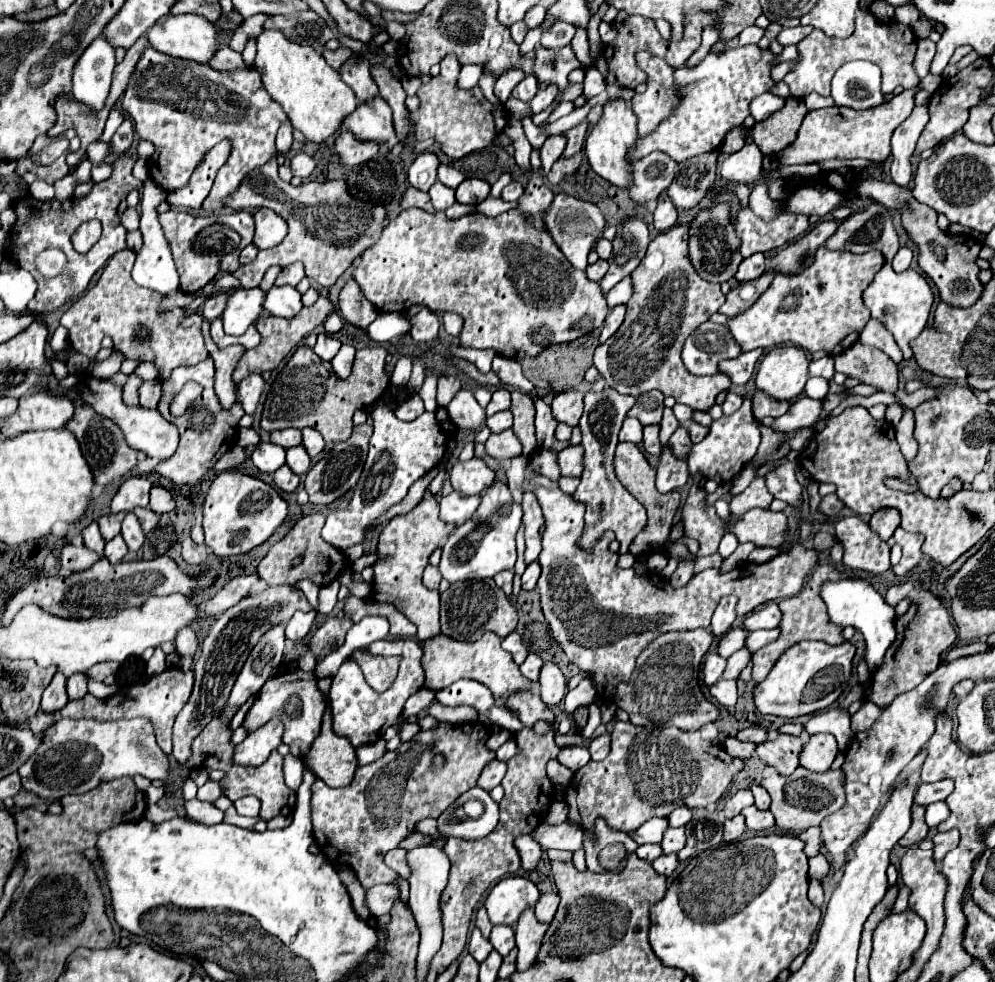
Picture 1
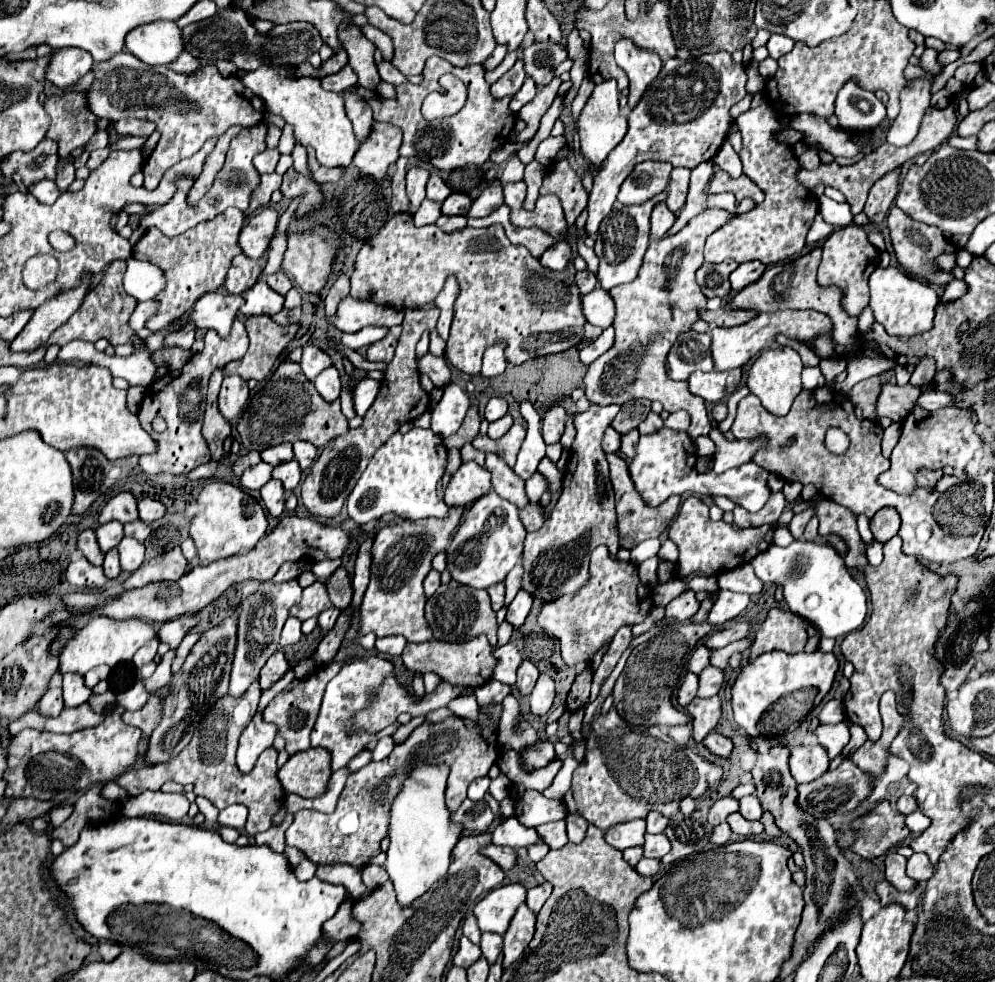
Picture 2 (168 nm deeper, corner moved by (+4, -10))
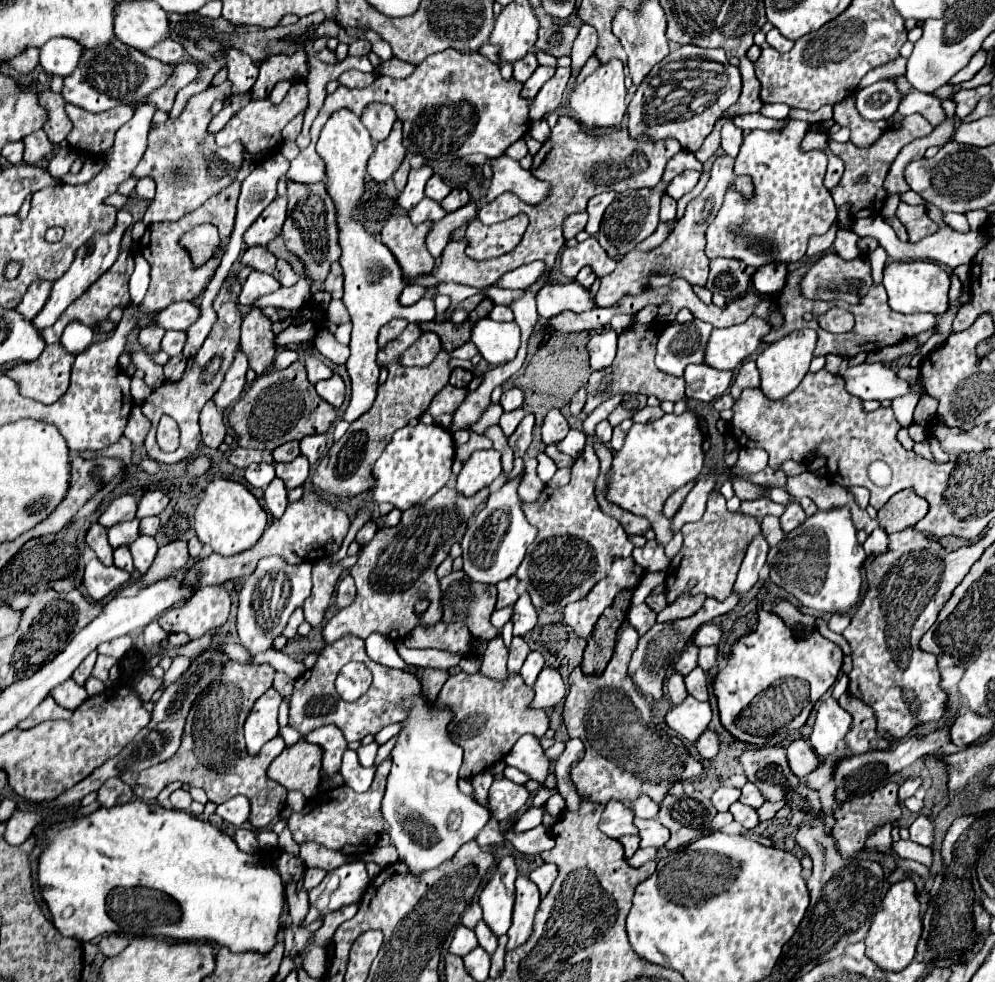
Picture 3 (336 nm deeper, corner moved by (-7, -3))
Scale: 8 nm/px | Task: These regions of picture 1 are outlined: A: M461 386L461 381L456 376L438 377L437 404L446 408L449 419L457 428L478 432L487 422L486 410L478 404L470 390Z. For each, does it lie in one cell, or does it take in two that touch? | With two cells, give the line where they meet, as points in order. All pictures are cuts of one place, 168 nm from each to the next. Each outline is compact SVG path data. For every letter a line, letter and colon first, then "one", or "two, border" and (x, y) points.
A: two, border (461, 387), (451, 398), (447, 407)

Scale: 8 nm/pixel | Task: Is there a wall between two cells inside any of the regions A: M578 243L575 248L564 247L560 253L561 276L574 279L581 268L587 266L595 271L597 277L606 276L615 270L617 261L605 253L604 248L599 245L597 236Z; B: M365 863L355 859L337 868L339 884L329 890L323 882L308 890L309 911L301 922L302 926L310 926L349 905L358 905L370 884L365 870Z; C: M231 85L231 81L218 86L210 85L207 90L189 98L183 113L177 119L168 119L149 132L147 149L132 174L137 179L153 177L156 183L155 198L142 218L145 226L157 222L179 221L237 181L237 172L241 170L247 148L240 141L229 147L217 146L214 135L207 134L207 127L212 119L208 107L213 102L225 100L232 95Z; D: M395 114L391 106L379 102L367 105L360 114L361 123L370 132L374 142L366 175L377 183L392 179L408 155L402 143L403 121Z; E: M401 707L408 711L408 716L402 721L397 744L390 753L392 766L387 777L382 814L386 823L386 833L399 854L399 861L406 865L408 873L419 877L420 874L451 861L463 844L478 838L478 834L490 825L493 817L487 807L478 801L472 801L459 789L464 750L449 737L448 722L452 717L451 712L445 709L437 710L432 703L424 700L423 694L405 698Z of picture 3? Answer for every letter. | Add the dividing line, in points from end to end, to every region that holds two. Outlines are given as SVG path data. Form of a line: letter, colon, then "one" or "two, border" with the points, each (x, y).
A: one
B: one
C: one
D: two, border (397, 119), (392, 123), (387, 135), (374, 145)
E: one

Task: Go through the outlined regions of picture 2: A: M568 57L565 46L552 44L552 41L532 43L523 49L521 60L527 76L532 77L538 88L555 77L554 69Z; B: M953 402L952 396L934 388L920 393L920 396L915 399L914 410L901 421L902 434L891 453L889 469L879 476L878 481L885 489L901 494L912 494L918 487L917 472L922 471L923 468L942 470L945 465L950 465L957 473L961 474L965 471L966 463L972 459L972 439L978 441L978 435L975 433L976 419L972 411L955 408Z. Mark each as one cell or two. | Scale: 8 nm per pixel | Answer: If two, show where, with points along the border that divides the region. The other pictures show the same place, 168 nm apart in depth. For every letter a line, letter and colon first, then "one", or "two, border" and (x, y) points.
A: one
B: two, border (952, 406), (940, 408), (937, 411), (927, 411), (920, 406), (915, 407)

